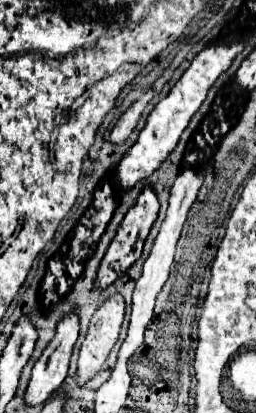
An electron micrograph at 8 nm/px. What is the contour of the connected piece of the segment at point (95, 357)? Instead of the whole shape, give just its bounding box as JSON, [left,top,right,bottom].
[76,294,124,388]

